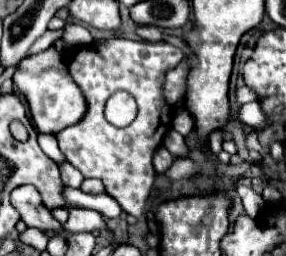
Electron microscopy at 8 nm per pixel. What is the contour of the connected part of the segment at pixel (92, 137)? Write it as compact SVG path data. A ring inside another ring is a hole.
M109 38L101 40L99 46L81 46L67 58L69 74L73 82L83 90L83 96L87 100L87 112L79 124L73 124L71 128L55 134L59 150L65 154L67 162L81 170L85 178L103 180L107 194L111 194L127 214L139 220L145 218L147 198L155 180L155 170L151 164L153 152L161 146L165 134L171 130L173 120L173 106L163 96L165 74L173 70L183 60L183 56L185 54L179 48L167 42L151 44L125 38ZM119 90L129 92L139 104L135 122L125 128L111 126L103 116L105 102ZM163 124L167 126L167 132L159 132Z

